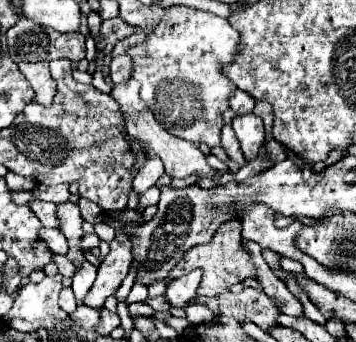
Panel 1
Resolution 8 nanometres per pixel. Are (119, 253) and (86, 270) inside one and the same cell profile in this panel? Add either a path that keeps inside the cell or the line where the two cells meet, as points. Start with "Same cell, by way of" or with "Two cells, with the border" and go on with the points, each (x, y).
Two cells, with the border (85, 304), (84, 297), (86, 297), (87, 292), (90, 291), (91, 286), (94, 284), (95, 278), (97, 277), (98, 269)

